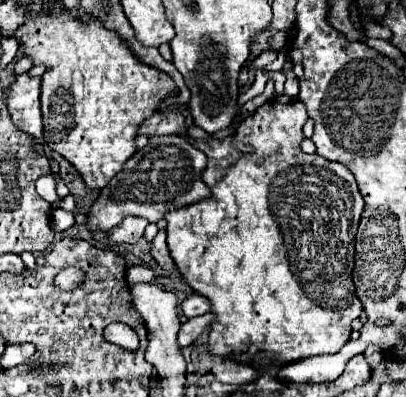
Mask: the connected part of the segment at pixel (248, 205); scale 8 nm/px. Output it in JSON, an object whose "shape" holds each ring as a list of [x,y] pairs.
{"shape":[[[271,100],[267,104],[263,104],[261,108],[257,108],[257,112],[253,116],[247,116],[241,126],[237,128],[237,132],[225,140],[191,140],[193,144],[199,144],[199,148],[207,154],[209,164],[215,164],[213,168],[217,168],[217,180],[211,182],[211,198],[201,200],[193,206],[185,206],[179,210],[171,210],[165,214],[167,220],[167,246],[169,246],[169,254],[175,262],[175,266],[179,268],[183,280],[193,288],[193,292],[205,296],[211,304],[209,312],[215,314],[217,320],[211,322],[211,332],[209,332],[209,354],[211,356],[239,356],[239,358],[229,358],[237,364],[247,364],[247,366],[261,366],[263,372],[269,374],[277,374],[277,370],[285,364],[309,358],[309,356],[317,356],[317,354],[333,354],[339,352],[351,334],[351,322],[355,318],[359,318],[359,314],[363,312],[359,298],[355,296],[355,286],[353,286],[353,258],[355,258],[355,234],[357,234],[357,226],[361,220],[361,212],[363,212],[363,198],[361,192],[357,188],[357,182],[353,178],[353,172],[347,170],[347,166],[339,164],[339,162],[329,162],[325,158],[321,158],[319,154],[305,154],[301,152],[301,140],[303,140],[303,124],[307,122],[307,110],[303,102],[295,102],[295,104],[281,104],[277,100]]]}

